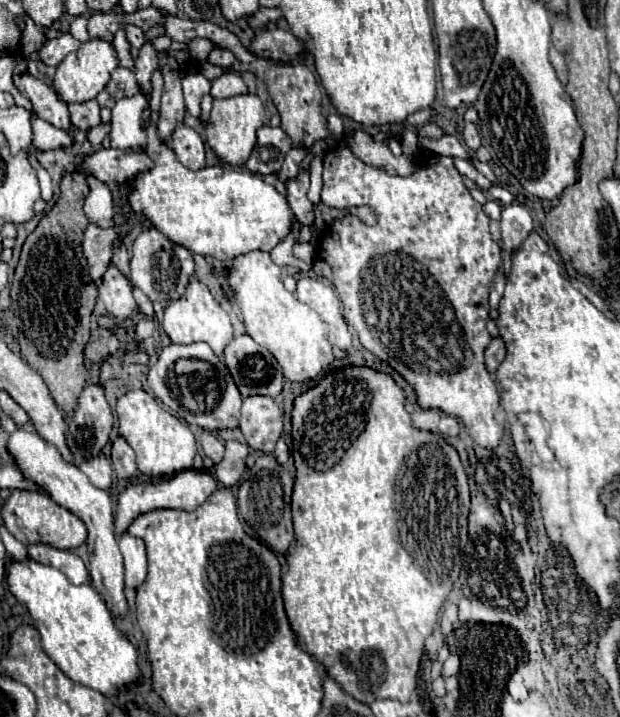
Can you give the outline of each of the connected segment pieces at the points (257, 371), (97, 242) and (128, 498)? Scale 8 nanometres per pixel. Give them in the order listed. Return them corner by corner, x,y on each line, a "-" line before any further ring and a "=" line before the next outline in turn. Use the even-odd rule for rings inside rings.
248,334
234,338
224,350
224,364
228,366
240,394
276,398
282,392
284,376
276,358
256,344
=
90,222
90,226
84,232
84,254
90,264
90,276
96,284
100,284
102,274
106,272
108,264
112,262
112,242
116,238
122,238
124,232
130,230
130,224
114,226
114,228
100,228
=
184,470
178,472
172,478
166,478
162,482
152,482
152,484
132,484
128,486
120,498
118,498
118,508
116,508
116,534
122,534
136,516
142,512
158,510
158,508
178,508
178,510
194,510
198,508
212,492
218,490
218,480
200,470

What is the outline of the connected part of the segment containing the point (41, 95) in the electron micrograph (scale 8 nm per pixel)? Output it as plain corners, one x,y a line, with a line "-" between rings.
14,74
14,86
32,102
32,108
34,112
50,122
54,128
60,128
60,130
70,130
72,124
70,124
70,114
68,114
68,108
66,108
66,102
62,102
58,98
58,94
48,86
44,84
42,80
30,76
30,74

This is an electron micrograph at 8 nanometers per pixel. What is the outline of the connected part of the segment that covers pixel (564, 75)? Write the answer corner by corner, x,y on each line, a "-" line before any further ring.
550,48
550,62
552,62
552,66
556,68
556,74
558,74
558,78
560,78
560,82
562,84
566,84
566,80
568,80
568,68
566,68
566,60
564,60
564,56
556,50
556,48

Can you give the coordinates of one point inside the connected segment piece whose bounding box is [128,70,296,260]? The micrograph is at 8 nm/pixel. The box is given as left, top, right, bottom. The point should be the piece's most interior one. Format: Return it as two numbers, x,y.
220,211

